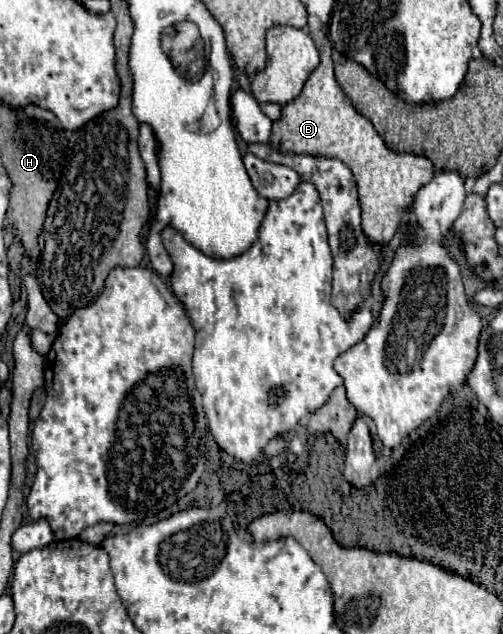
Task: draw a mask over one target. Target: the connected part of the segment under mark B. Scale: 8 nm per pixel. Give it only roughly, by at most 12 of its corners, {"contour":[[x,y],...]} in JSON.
{"contour":[[319,20],[321,62],[273,122],[284,154],[343,160],[361,228],[385,246],[417,190],[425,156],[385,146],[333,76]]}

